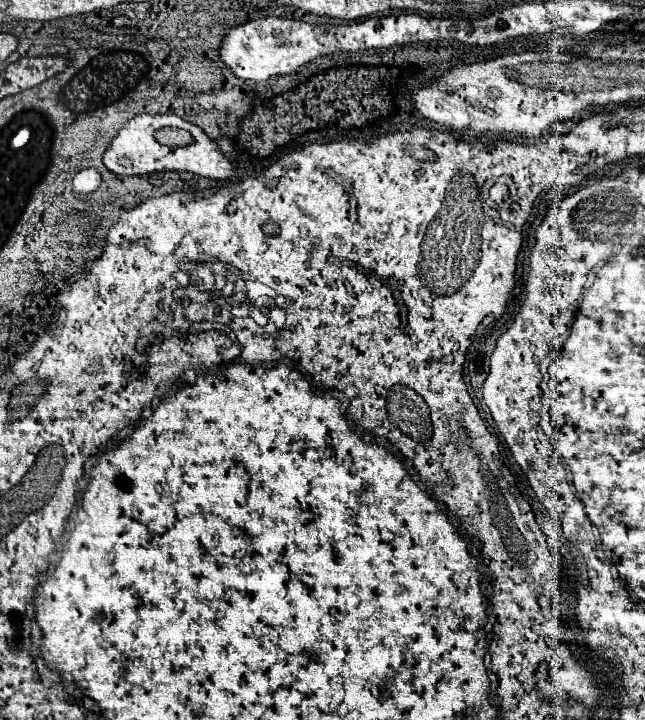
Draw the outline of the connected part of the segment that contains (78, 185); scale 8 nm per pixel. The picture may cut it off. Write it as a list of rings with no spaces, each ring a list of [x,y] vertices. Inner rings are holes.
[[[83,169],[83,171],[79,171],[77,175],[75,175],[75,179],[73,179],[73,189],[79,193],[79,189],[83,189],[83,181],[87,181],[85,185],[87,187],[91,187],[91,189],[95,189],[95,185],[99,187],[99,179],[101,175],[95,171],[95,169]]]

